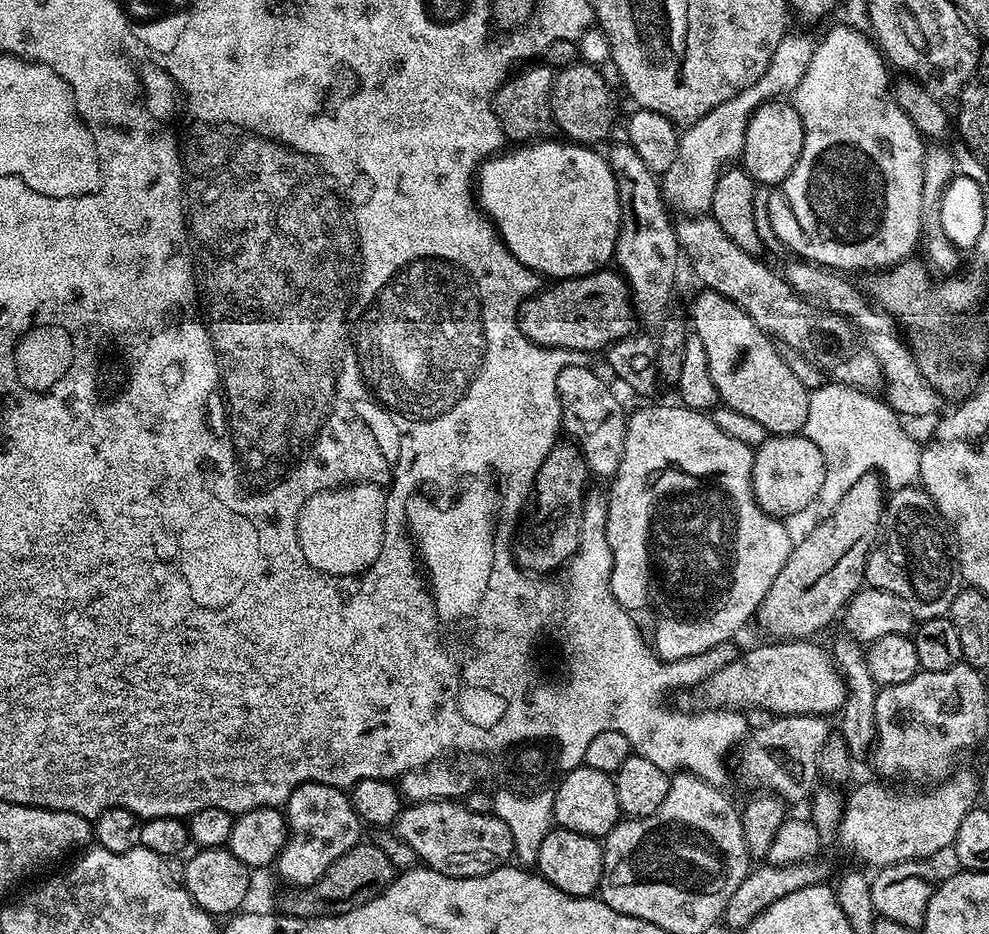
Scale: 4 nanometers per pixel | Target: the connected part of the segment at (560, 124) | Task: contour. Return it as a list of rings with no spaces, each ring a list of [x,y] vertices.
[[[582,60],[559,67],[553,75],[551,86],[551,112],[555,127],[573,143],[586,146],[598,144],[604,139],[612,124],[610,92],[603,76],[595,65]]]

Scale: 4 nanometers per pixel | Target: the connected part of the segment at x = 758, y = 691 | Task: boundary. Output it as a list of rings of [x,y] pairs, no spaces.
[[[811,639],[787,642],[764,642],[761,648],[741,651],[734,662],[722,666],[708,677],[704,696],[709,705],[724,710],[765,708],[782,716],[823,716],[839,713],[848,696],[848,686],[831,651],[828,652]]]

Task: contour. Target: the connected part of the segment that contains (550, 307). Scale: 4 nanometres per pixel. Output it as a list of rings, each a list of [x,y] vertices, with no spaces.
[[[601,270],[549,284],[552,284],[549,288],[541,287],[523,301],[518,313],[518,323],[528,339],[546,348],[562,348],[587,354],[599,348],[600,352],[616,340],[633,335],[635,328],[632,327],[637,327],[638,320],[634,315],[628,283],[619,271]]]

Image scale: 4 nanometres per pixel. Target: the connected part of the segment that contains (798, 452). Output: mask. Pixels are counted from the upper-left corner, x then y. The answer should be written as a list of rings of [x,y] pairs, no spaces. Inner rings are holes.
[[[801,433],[763,437],[752,460],[752,492],[756,504],[769,515],[787,516],[800,511],[817,499],[825,481],[825,456],[817,444]]]

